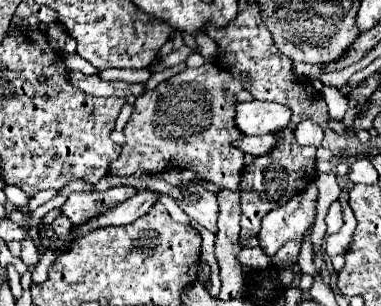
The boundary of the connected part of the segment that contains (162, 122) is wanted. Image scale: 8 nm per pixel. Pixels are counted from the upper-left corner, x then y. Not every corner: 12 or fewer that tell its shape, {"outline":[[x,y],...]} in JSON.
{"outline":[[215,64],[137,98],[113,176],[243,172],[235,92]]}

